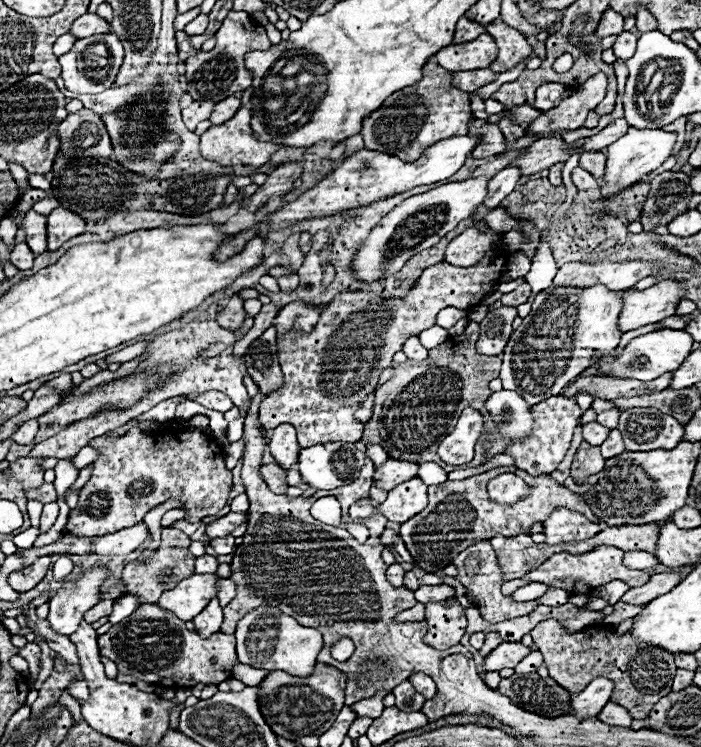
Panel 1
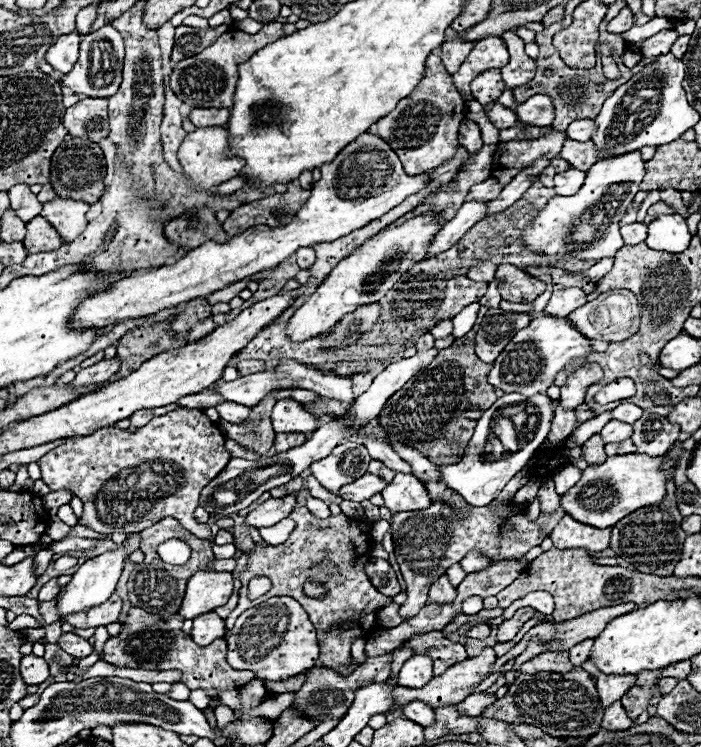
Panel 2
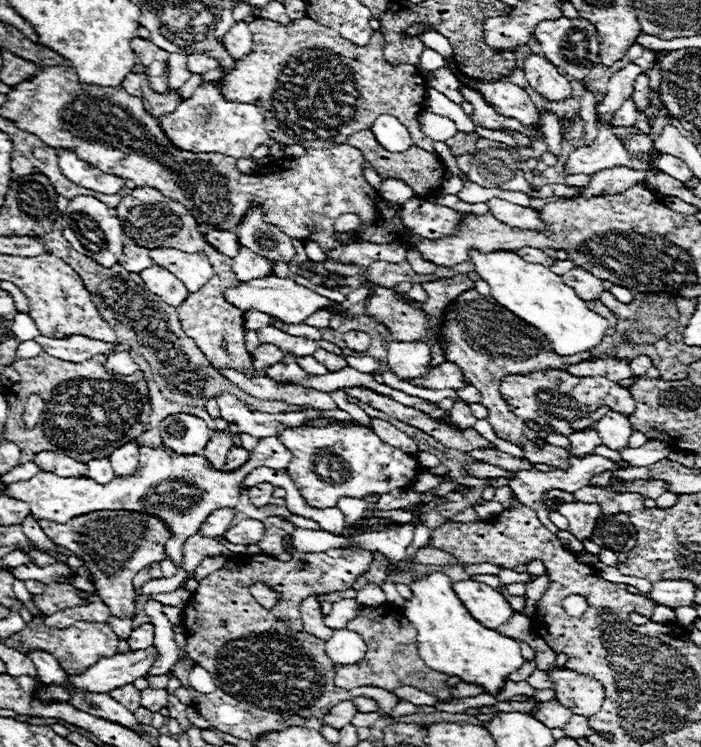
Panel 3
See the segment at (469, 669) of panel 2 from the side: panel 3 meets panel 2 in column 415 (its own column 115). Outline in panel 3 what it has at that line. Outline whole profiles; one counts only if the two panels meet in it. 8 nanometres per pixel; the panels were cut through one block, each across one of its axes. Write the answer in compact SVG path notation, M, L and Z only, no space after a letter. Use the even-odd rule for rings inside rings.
M124 684L124 688L114 688L110 696L116 702L124 704L130 712L136 712L140 708L140 690L136 690L132 684Z

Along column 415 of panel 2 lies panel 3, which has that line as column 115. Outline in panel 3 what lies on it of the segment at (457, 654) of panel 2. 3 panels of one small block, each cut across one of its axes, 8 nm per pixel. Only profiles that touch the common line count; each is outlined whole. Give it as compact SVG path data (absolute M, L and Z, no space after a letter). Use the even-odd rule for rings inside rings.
M34 616L30 622L26 622L26 628L20 630L20 636L26 636L28 646L34 646L34 650L50 652L60 662L60 666L72 676L86 672L100 658L114 656L118 646L118 636L108 628L108 624L100 624L100 622L80 622L72 628L58 630L58 628L44 626L44 618Z

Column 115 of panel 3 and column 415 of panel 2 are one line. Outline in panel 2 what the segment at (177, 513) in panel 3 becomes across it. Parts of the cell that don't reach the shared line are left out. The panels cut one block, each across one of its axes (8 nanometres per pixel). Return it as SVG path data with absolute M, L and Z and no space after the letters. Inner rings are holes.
M396 474L394 480L384 488L384 506L390 512L410 512L424 510L430 506L430 496L420 480L414 476Z

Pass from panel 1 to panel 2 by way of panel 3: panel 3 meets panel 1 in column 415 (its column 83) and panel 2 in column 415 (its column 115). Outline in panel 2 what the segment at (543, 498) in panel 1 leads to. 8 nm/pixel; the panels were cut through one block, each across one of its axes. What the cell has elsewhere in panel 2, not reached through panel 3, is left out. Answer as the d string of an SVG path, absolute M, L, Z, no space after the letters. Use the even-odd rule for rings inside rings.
M432 500L432 504L426 510L422 510L422 512L398 512L398 514L392 514L392 518L390 518L392 520L390 530L392 530L392 538L394 538L394 546L396 546L394 552L396 552L396 560L400 564L402 576L406 580L406 590L408 590L408 600L400 608L400 616L404 616L406 620L412 618L412 616L416 616L420 612L420 608L426 604L426 600L428 600L428 588L452 564L458 564L468 552L478 550L490 562L510 560L510 558L522 558L530 548L538 546L546 538L546 534L540 528L540 524L538 522L530 522L526 518L526 506L520 506L514 500L502 502L496 510L492 510L490 506L470 506L470 504L466 504L466 508L468 508L468 516L462 518L460 512L454 510L450 504L440 502L440 500Z

